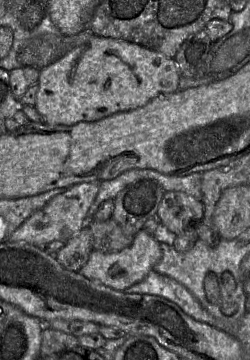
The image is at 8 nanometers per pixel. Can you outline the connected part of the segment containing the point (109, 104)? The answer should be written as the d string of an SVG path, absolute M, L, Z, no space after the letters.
M92 35L88 41L40 70L34 107L43 117L44 123L71 126L79 122L97 121L117 112L142 107L160 94L177 91L179 81L180 73L173 58L136 43Z

